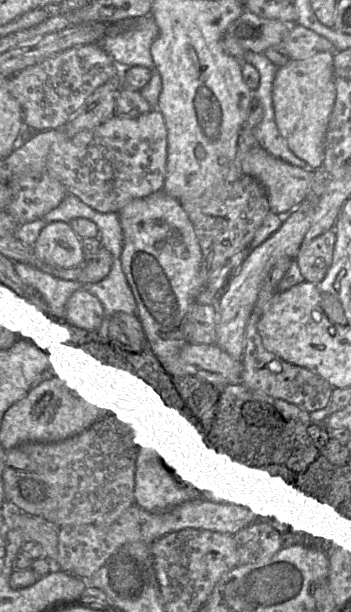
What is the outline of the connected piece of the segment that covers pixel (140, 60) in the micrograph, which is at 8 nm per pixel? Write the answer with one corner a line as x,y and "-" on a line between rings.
150,16
135,18
136,25
115,36
97,41
121,69
140,66
153,70
150,47
158,35
158,28

